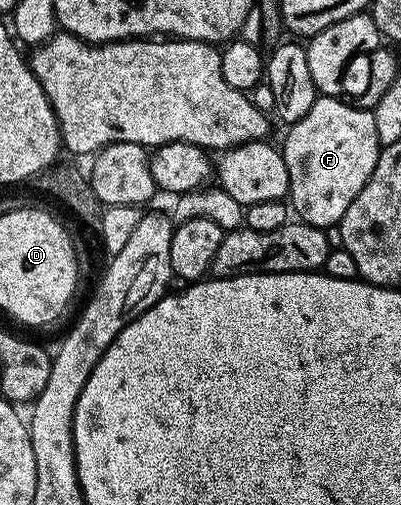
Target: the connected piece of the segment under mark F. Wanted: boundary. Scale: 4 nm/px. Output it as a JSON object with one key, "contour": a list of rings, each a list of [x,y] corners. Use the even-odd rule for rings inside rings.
{"contour":[[[319,96],[313,102],[309,114],[286,129],[287,137],[281,143],[281,151],[285,158],[285,166],[289,170],[289,204],[300,221],[312,224],[324,230],[331,230],[349,210],[349,202],[361,194],[365,182],[373,174],[373,166],[377,166],[380,143],[377,138],[377,122],[374,111],[346,104],[346,99],[338,96]]]}

